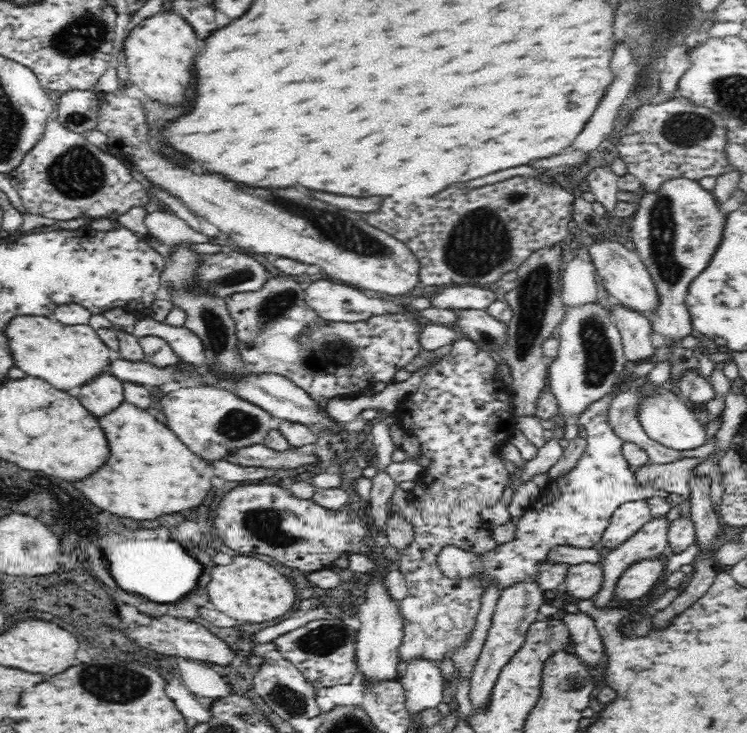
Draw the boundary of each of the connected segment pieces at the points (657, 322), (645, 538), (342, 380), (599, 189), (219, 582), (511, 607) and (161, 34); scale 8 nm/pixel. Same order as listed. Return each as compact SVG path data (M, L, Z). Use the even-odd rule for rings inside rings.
M684 176L662 182L656 191L640 190L635 203L637 209L630 223L632 240L630 246L635 249L647 267L658 293L657 305L646 316L651 321L653 330L667 336L668 344L676 345L675 342L678 339L690 335L693 330L685 298L690 284L702 274L703 270L708 268L712 256L716 254L716 250L722 242L724 228L726 228L727 215L720 209L720 204L714 197L713 191L702 188L702 184L698 180L691 180Z
M666 517L652 519L632 538L619 548L610 551L600 562L602 569L602 588L591 601L595 608L606 609L613 603L617 583L627 568L644 560L653 560L668 551L668 522Z
M291 276L267 278L258 289L237 292L224 298L228 313L235 322L235 335L240 356L249 374L278 374L293 382L314 402L334 397L365 394L376 382L394 382L396 373L408 366L420 352L422 324L401 313L378 316L364 322L331 323L317 316L305 301L305 290Z
M596 166L590 170L590 175L587 177L589 190L591 190L595 196L595 200L602 203L606 207L606 213L614 216L613 210L618 202L618 184L616 181L617 176L611 166Z
M234 556L230 564L214 564L212 568L212 578L206 586L206 592L208 592L208 598L210 602L214 604L216 610L228 614L230 618L244 623L261 623L266 620L274 620L280 618L280 616L286 616L292 614L291 608L295 604L296 594L294 587L282 574L276 571L268 563L256 559L250 556Z
M531 579L500 593L491 618L490 628L469 680L469 699L472 703L473 713L487 711L492 690L502 667L512 659L514 653L523 645L530 624L538 618L538 608L545 603L542 596L544 596L544 591L538 587L536 579Z
M161 10L144 18L130 30L123 48L126 68L130 73L129 80L132 81L132 84L136 84L146 97L174 102L174 104L184 100L184 94L188 86L192 84L192 72L188 70L188 66L192 66L192 58L196 56L196 48L198 48L198 36L194 32L194 27L190 26L184 17L173 10Z

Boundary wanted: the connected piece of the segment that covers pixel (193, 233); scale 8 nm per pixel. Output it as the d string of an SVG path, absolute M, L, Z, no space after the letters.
M155 211L148 213L144 218L144 224L147 228L147 234L156 238L160 242L176 246L176 244L184 244L184 242L209 242L209 237L196 231L186 220Z

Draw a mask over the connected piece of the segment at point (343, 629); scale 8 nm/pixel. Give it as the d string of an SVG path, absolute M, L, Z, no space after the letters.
M342 617L306 621L302 626L283 632L273 640L282 659L288 660L315 687L330 688L338 684L350 684L358 678L359 667L355 656L356 630L346 626Z

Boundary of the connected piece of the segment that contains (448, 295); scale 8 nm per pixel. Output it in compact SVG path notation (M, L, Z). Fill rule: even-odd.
M454 285L441 292L434 293L432 306L456 310L485 309L500 298L495 292L485 286Z

